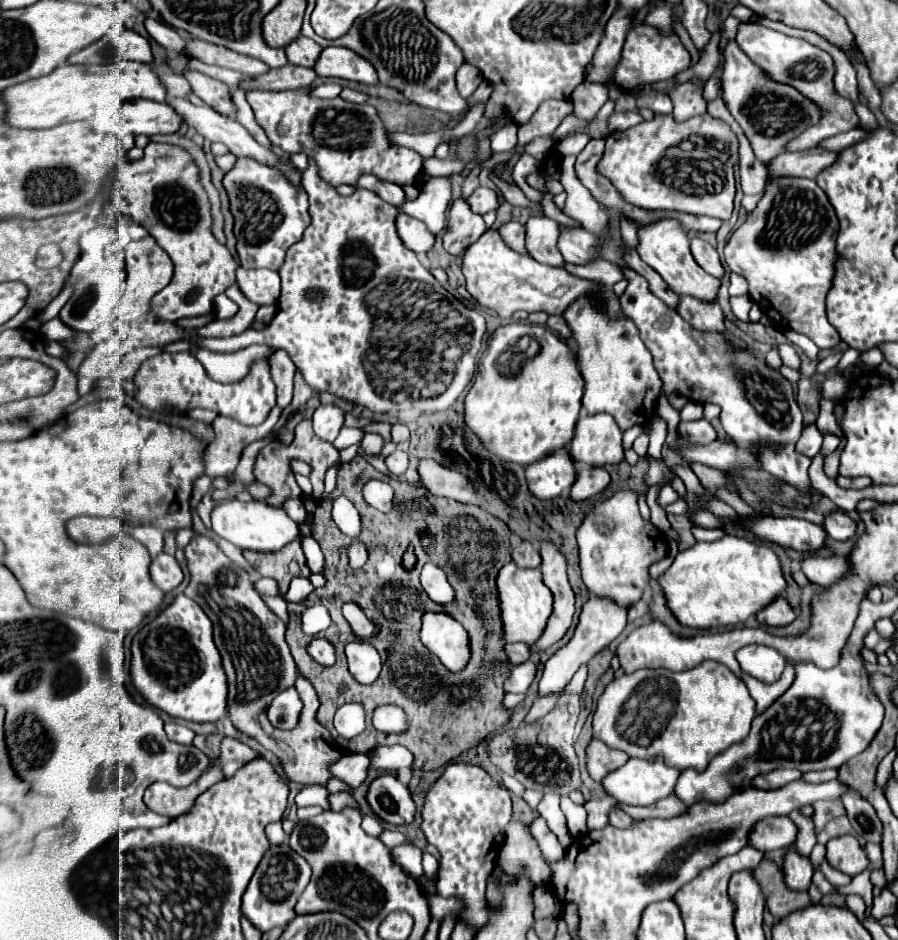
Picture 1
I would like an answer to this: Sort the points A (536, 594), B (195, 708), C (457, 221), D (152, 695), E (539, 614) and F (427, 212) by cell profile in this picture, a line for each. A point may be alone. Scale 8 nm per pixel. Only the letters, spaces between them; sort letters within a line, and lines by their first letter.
A E
B D
C
F

